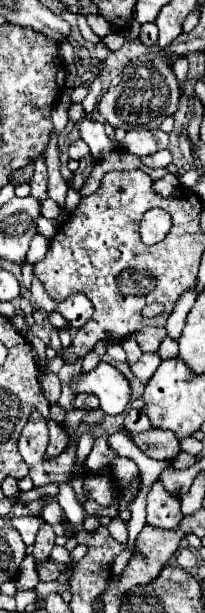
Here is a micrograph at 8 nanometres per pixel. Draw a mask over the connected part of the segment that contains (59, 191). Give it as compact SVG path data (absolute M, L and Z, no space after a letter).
M53 130L50 135L48 149L46 149L46 165L48 165L48 197L52 201L56 201L62 209L66 207L64 199L66 199L66 191L68 185L60 175L60 149L58 149L58 136Z

